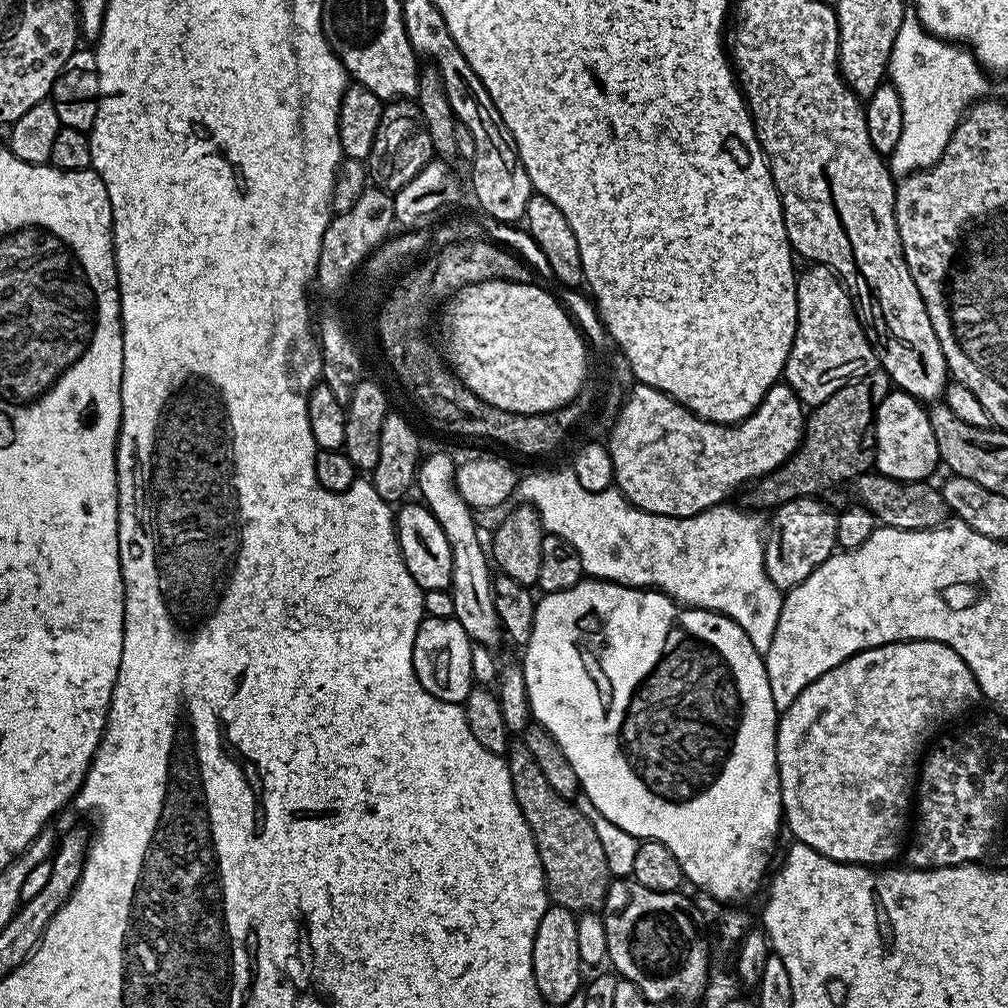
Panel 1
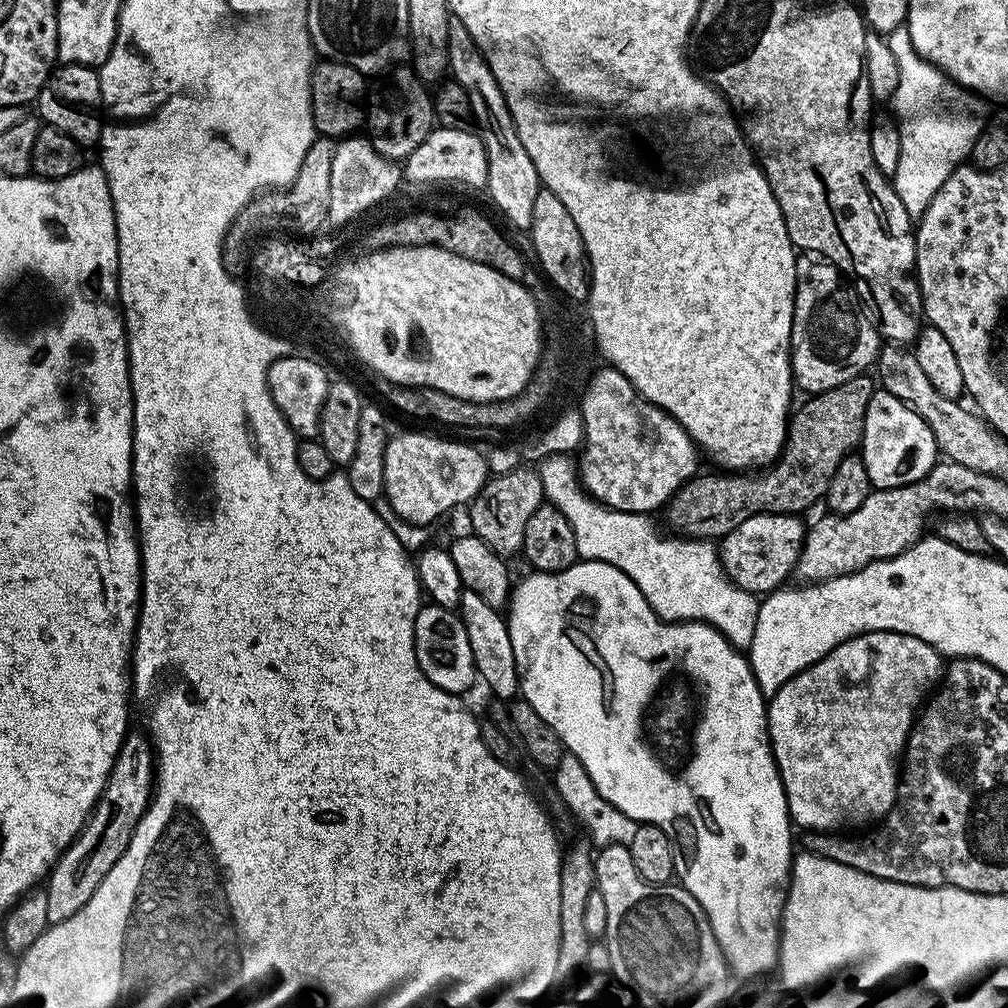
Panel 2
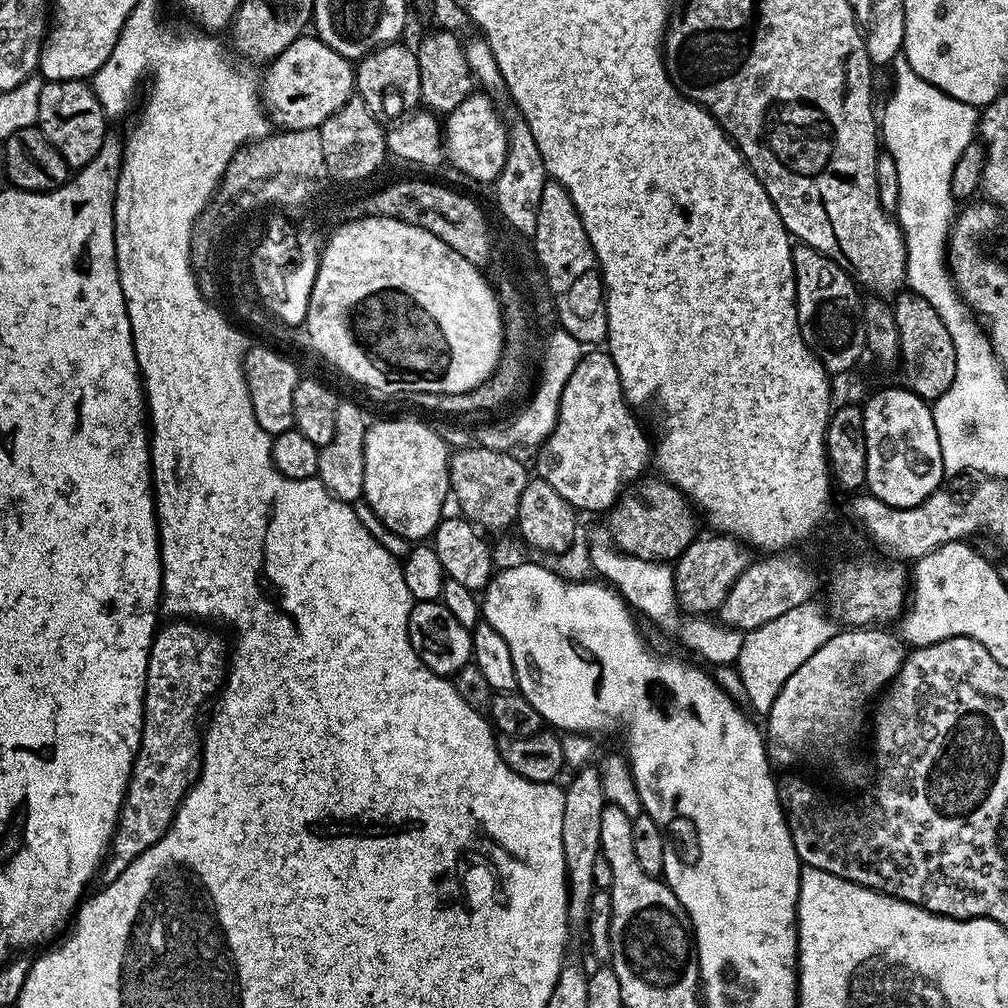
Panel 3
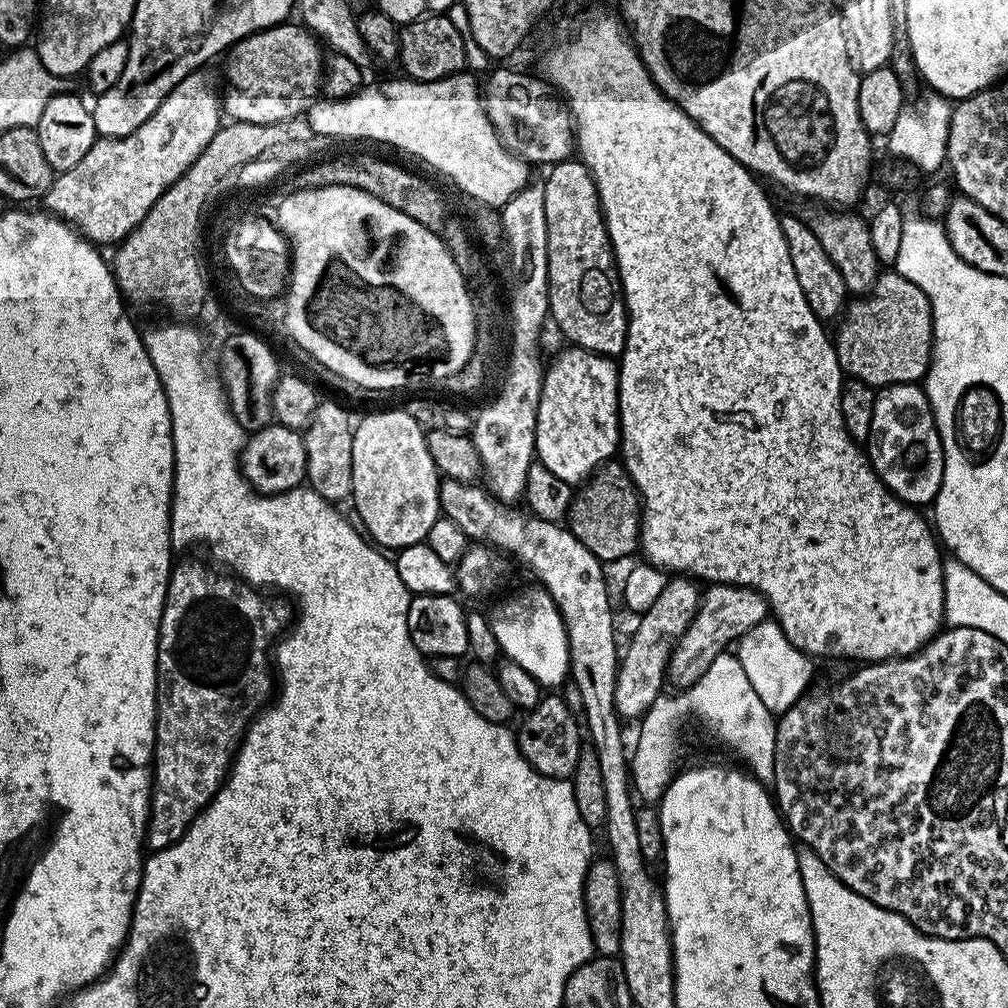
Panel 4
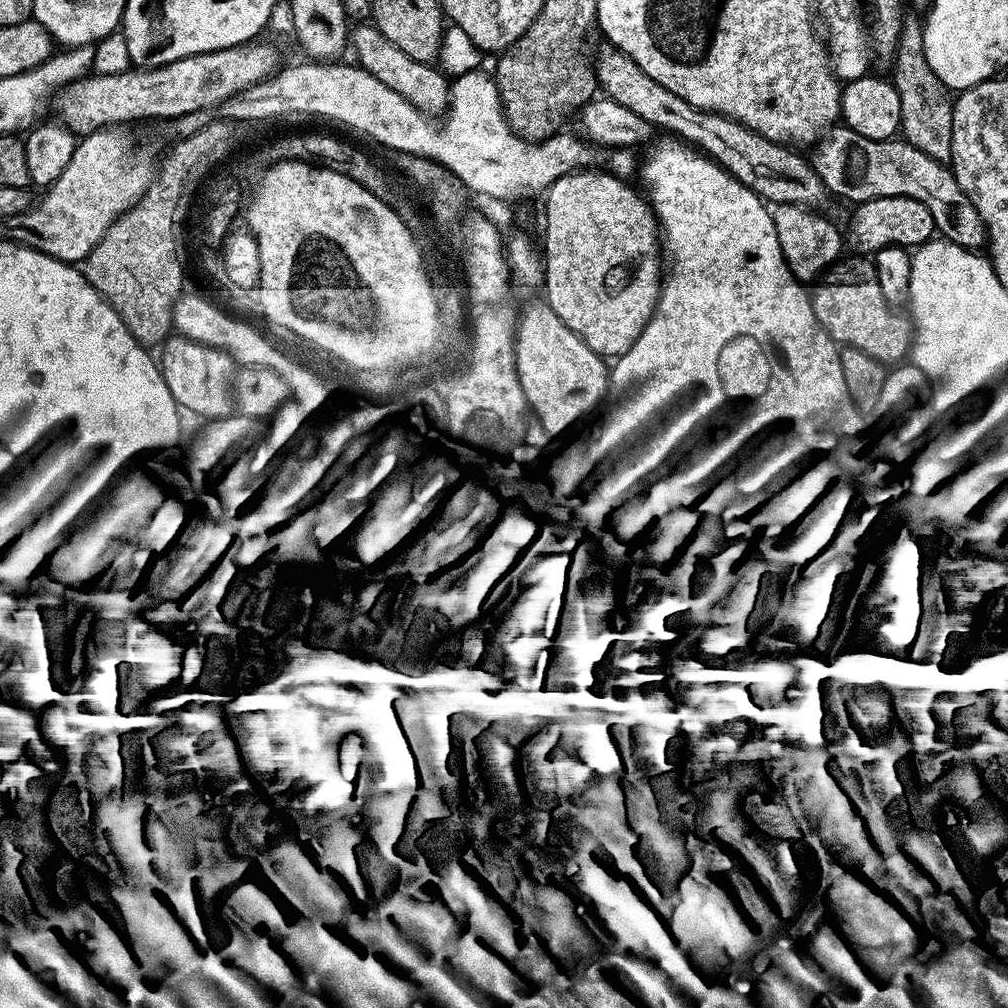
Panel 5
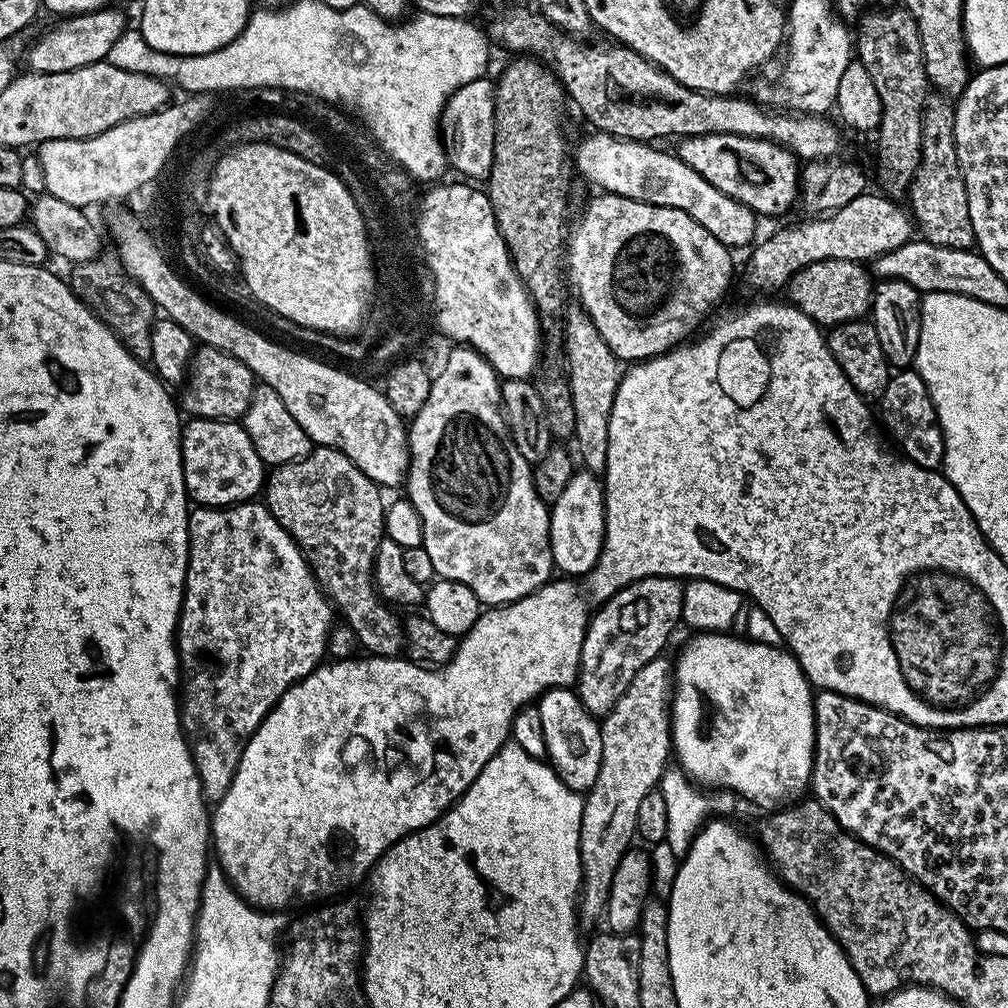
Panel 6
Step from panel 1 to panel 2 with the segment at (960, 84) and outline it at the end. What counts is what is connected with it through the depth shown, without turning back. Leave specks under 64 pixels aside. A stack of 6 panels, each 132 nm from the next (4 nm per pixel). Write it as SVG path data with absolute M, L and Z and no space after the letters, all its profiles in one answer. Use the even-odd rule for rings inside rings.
M907 27L895 28L887 33L886 40L889 54L900 67L894 116L900 127L901 154L898 155L894 187L909 216L919 218L926 206L930 206L934 194L938 194L942 182L969 159L972 147L986 125L985 101L955 84L930 61L923 60L910 42Z

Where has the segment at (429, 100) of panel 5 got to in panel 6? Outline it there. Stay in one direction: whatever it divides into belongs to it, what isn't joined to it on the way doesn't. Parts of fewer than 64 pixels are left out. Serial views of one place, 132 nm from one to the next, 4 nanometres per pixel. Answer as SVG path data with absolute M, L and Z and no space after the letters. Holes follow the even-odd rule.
M481 78L462 86L449 98L442 117L442 139L449 165L472 182L487 181L494 162L496 98L493 81Z

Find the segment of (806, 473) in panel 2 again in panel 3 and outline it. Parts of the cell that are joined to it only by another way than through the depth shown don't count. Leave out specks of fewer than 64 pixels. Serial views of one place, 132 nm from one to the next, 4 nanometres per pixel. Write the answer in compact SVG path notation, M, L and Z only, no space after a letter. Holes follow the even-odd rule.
M641 478L638 480L633 480L627 488L621 492L620 497L617 498L615 504L608 509L606 513L606 519L608 519L608 536L607 539L611 541L614 545L616 551L624 552L626 555L632 555L634 558L639 560L652 560L652 561L661 561L661 562L675 562L679 556L681 556L686 550L686 546L690 546L690 542L694 542L698 539L698 531L696 532L696 516L698 520L698 512L694 507L691 500L688 497L683 496L682 493L677 490L674 485L669 484L667 480L663 478L655 478L656 480L648 480L649 478Z

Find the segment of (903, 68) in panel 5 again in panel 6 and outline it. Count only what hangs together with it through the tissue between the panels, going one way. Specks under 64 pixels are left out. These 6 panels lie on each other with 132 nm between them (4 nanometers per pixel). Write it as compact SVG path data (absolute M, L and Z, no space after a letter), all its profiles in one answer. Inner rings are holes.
M932 94L925 99L924 117L922 118L922 150L920 151L920 165L910 185L912 196L911 215L914 217L915 227L923 239L934 242L938 246L951 248L972 248L976 242L974 226L970 222L970 206L966 198L966 182L958 162L958 150L954 142L954 122L956 110L953 101L943 94Z

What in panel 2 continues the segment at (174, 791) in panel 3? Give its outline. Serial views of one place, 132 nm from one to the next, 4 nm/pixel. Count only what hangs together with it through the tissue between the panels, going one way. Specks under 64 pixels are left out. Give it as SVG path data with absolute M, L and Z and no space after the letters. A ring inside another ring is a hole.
M125 739L116 765L106 777L104 791L95 801L96 809L91 809L84 829L72 841L72 845L64 849L64 853L52 865L52 871L46 877L49 925L66 922L66 918L74 918L74 914L78 914L78 910L82 910L82 906L86 906L86 902L94 898L94 890L98 890L104 875L115 866L118 858L122 858L136 824L154 799L158 772L155 767L152 769L153 749L147 739L132 739Z

